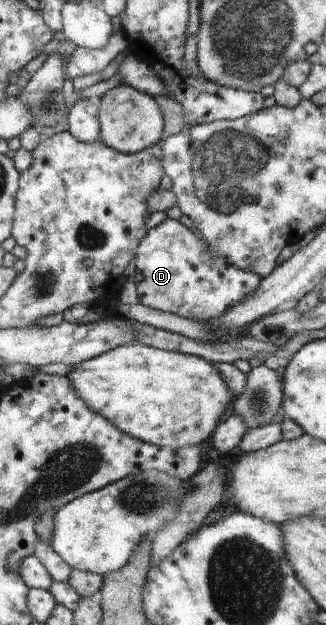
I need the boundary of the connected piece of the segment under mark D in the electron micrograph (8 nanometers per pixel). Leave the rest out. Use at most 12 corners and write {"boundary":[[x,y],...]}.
{"boundary":[[170,218],[140,239],[140,303],[203,323],[263,279]]}

